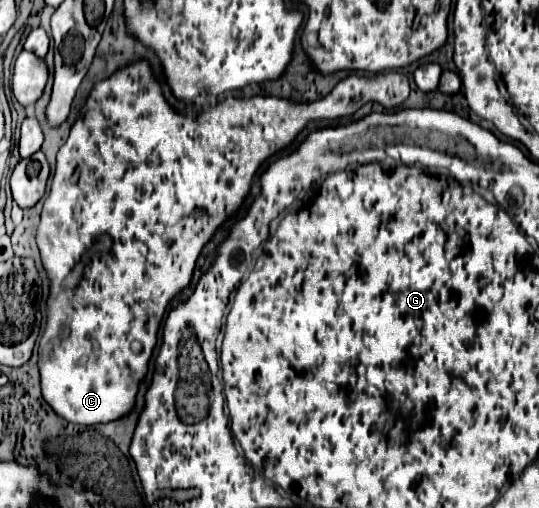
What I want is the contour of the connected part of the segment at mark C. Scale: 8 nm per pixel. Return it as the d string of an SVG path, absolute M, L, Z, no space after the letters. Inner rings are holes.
M134 60L122 68L118 68L112 76L100 80L94 84L94 88L90 90L86 104L80 110L80 114L72 130L68 140L64 142L64 146L60 148L58 156L56 156L56 174L54 174L54 182L52 182L52 190L50 196L44 202L42 208L42 218L40 218L40 226L36 232L36 244L40 248L40 258L42 258L42 266L48 274L50 280L50 298L48 298L48 318L46 318L46 330L44 336L40 340L40 388L42 388L42 396L44 400L52 406L52 410L62 416L64 420L72 422L72 424L84 424L84 426L92 426L92 424L106 424L106 422L114 422L120 416L126 416L128 412L134 410L136 406L136 396L138 396L138 388L140 382L146 378L148 374L148 362L152 358L152 352L156 348L158 342L158 330L160 330L160 322L164 318L164 312L168 308L168 304L178 298L190 284L192 284L192 274L196 268L196 260L202 252L202 248L212 240L212 236L216 234L218 226L224 224L226 220L230 220L240 206L246 202L252 184L254 184L254 176L258 172L258 168L276 152L284 150L286 146L290 146L296 136L312 122L318 120L340 120L346 116L352 116L358 108L364 106L364 102L376 100L380 102L386 110L398 108L402 106L402 102L406 102L410 94L410 84L408 78L400 72L386 72L386 74L376 74L370 78L364 76L348 76L342 82L338 82L334 86L334 90L314 102L294 102L288 98L278 98L278 96L252 96L252 98L228 98L216 106L208 106L202 114L194 116L194 114L180 114L176 112L168 100L164 98L162 86L158 82L158 78L154 76L154 70L150 66L148 60Z

